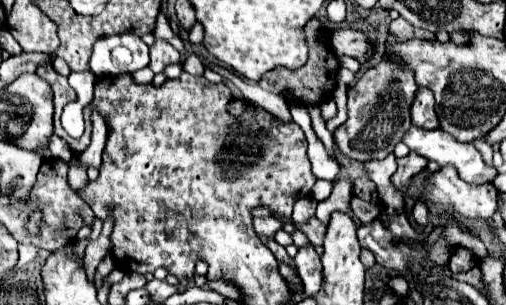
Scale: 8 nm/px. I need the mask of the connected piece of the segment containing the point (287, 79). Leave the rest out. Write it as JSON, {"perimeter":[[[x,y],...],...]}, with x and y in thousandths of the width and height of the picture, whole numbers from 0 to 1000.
{"perimeter":[[[617,59],[605,85],[601,85],[601,118],[605,118],[605,144],[609,144],[609,197],[601,216],[585,223],[585,230],[569,230],[561,216],[545,216],[542,230],[526,236],[526,249],[514,262],[514,282],[534,295],[534,302],[545,302],[553,308],[557,295],[577,295],[577,315],[589,328],[589,334],[601,334],[601,341],[632,341],[636,328],[648,321],[648,308],[656,302],[660,275],[664,275],[664,230],[668,230],[668,203],[664,203],[664,184],[652,177],[652,151],[640,151],[636,138],[625,131],[625,105],[636,98],[636,72]]]}

